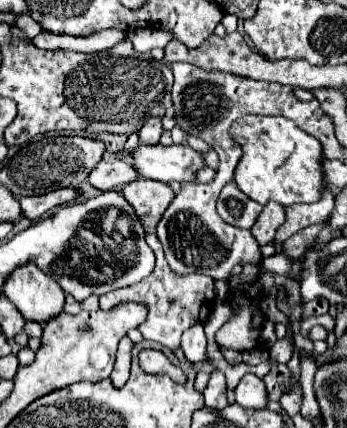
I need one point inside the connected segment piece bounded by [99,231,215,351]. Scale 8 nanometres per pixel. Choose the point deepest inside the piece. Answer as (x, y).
(176, 302)

